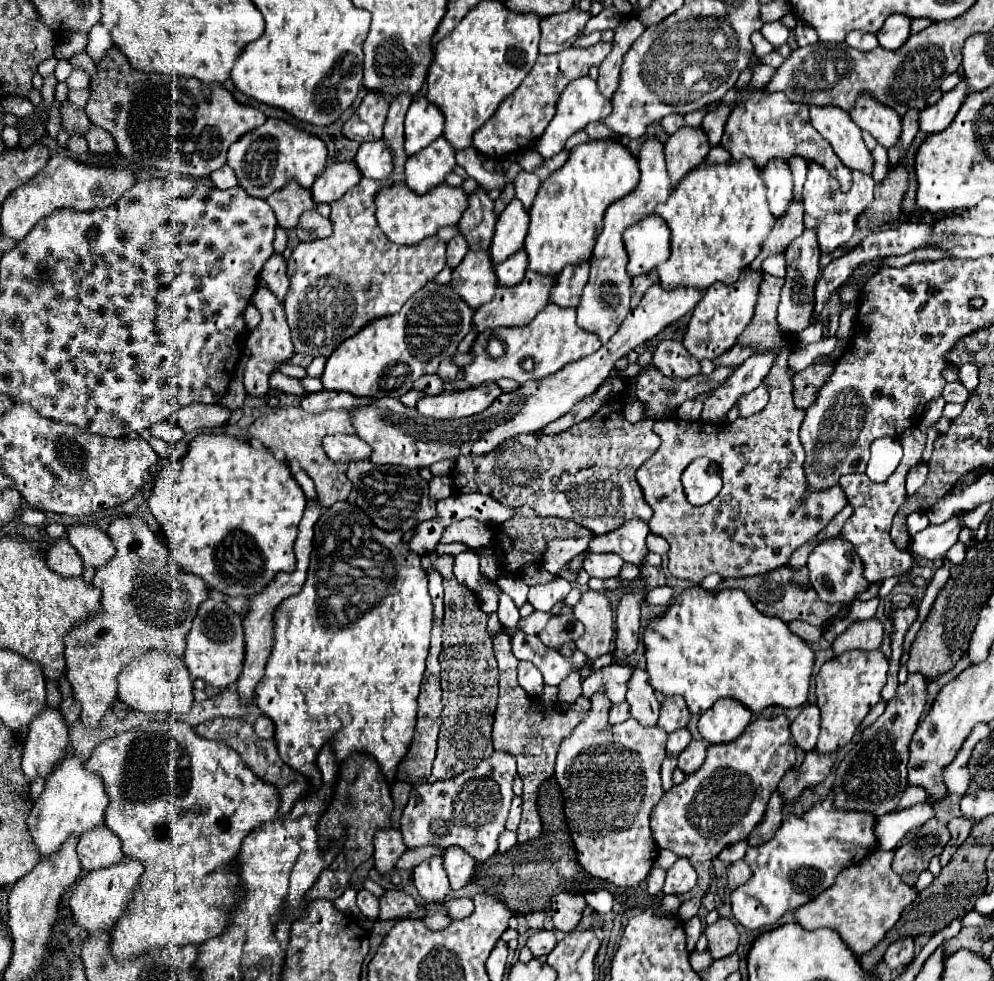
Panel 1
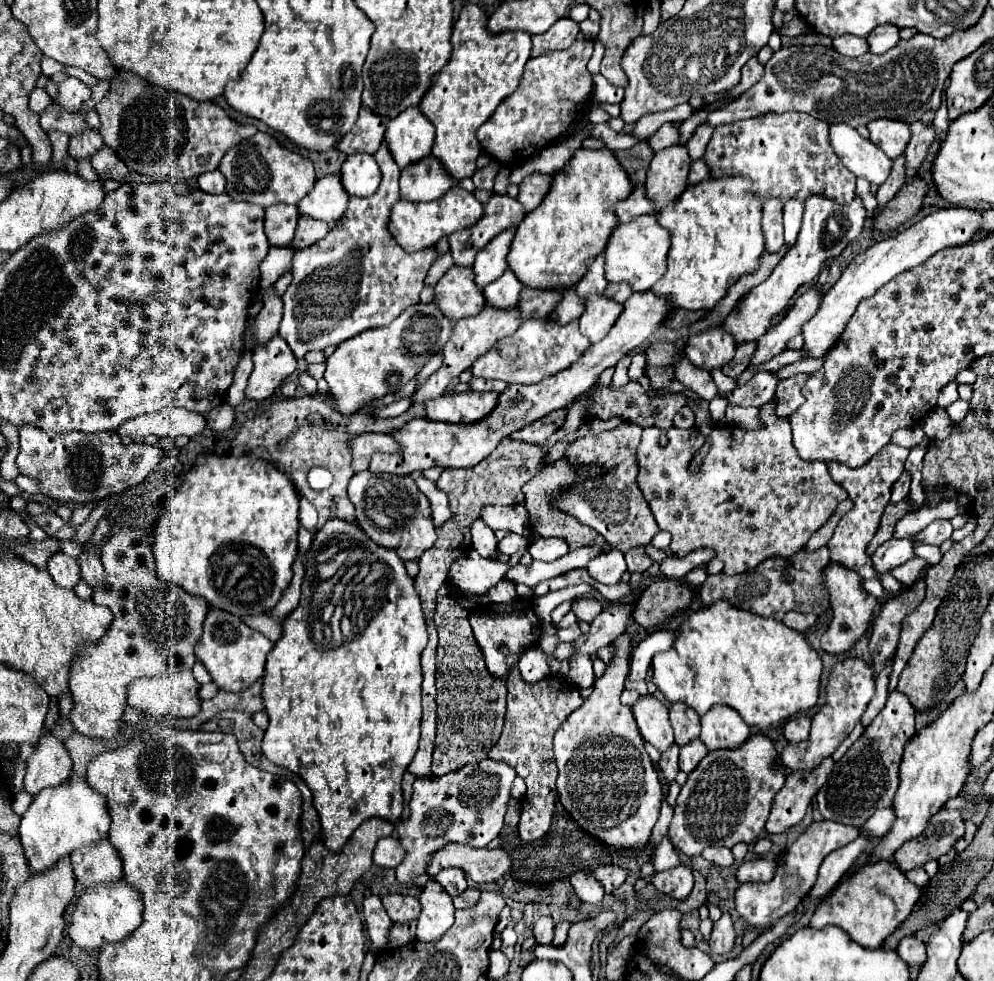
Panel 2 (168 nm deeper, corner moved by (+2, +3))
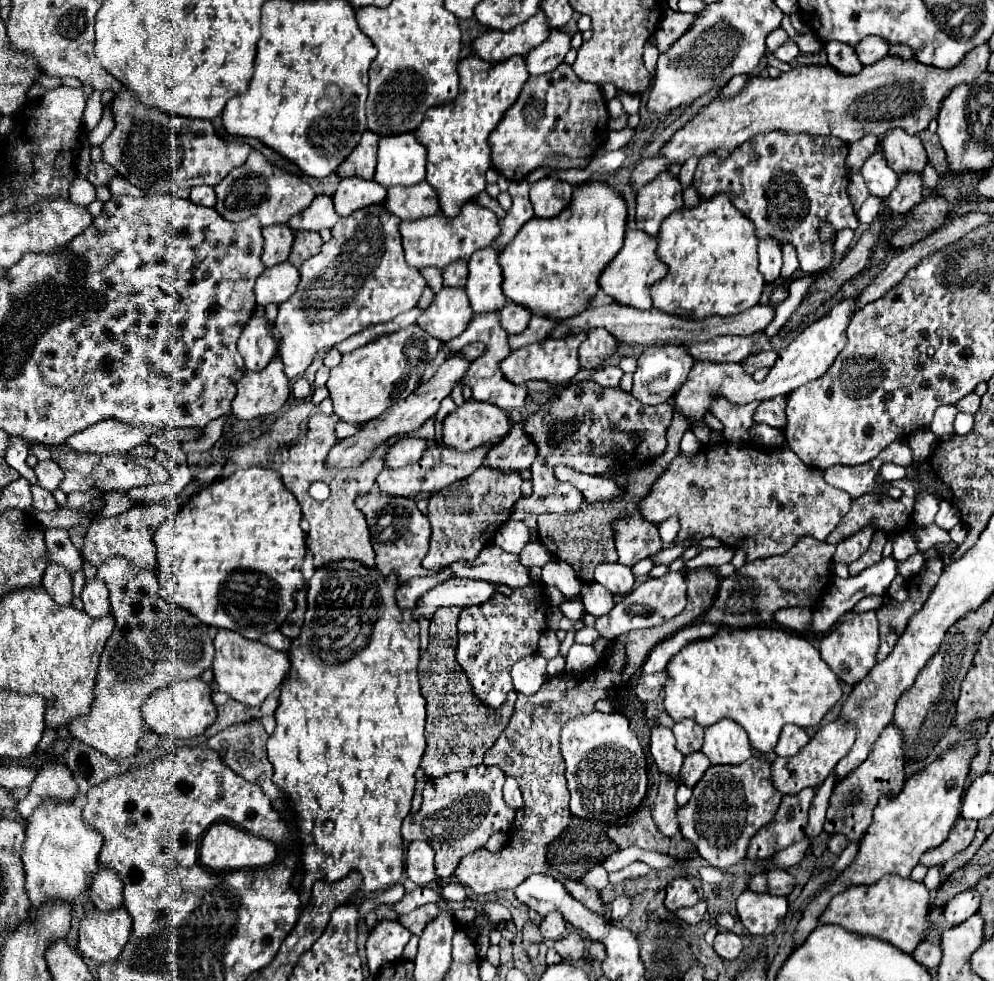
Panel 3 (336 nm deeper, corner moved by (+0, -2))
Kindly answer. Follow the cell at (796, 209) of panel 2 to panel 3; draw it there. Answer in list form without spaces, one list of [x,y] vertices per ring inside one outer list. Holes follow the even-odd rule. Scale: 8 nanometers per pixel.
[[[784,244],[782,246],[782,254],[784,254],[782,280],[790,280],[798,270],[798,256],[796,256],[796,250],[794,250],[794,244]]]

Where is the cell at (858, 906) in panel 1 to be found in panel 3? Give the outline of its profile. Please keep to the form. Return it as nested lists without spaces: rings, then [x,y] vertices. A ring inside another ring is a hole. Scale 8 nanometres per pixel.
[[[898,874],[884,876],[868,886],[854,886],[838,894],[820,916],[820,924],[838,924],[852,934],[872,936],[894,944],[898,950],[910,954],[928,934],[928,890],[922,882],[902,878]]]

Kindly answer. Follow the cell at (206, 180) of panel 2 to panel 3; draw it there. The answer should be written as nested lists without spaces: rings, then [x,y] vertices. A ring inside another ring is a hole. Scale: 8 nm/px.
[[[194,186],[192,188],[192,194],[190,194],[190,200],[194,200],[194,204],[202,204],[202,206],[214,206],[216,204],[216,194],[214,194],[214,188],[212,186]]]

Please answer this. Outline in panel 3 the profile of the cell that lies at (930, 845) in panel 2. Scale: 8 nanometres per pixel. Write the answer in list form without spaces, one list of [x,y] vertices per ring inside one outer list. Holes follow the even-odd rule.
[[[960,818],[958,824],[950,830],[950,836],[938,848],[930,848],[930,850],[926,850],[922,854],[920,864],[924,864],[926,868],[938,866],[938,864],[946,864],[956,852],[964,850],[972,842],[974,832],[976,832],[976,826],[978,826],[976,820]]]

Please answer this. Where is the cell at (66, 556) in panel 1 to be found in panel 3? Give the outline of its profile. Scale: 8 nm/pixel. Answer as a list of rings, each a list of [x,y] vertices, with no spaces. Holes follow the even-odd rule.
[[[54,562],[48,564],[42,586],[54,598],[54,602],[62,606],[72,604],[72,574],[62,564],[54,564]]]

